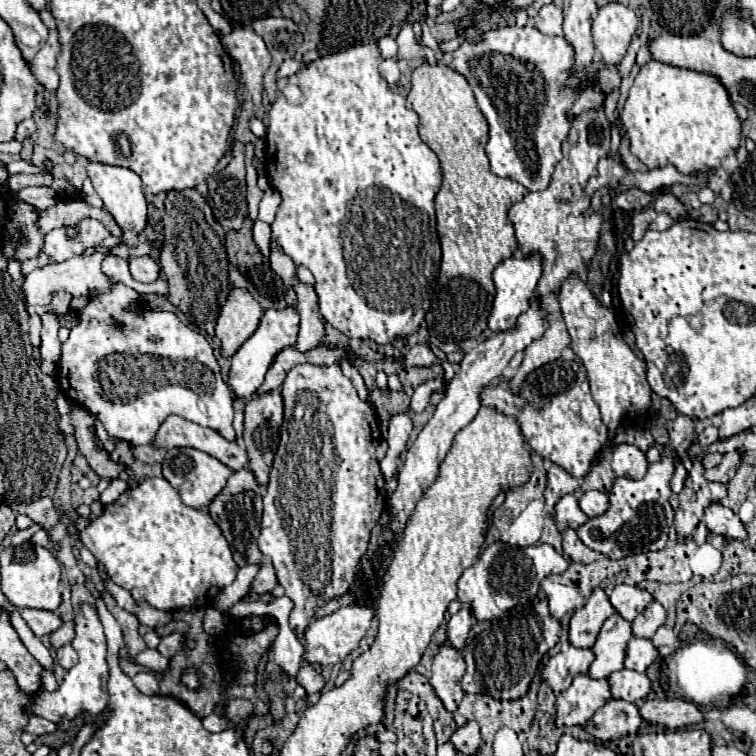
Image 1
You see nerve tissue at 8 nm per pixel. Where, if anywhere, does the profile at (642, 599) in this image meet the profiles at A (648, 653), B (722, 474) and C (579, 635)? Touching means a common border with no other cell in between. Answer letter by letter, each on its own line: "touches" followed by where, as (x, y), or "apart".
A: apart
B: apart
C: touches (611, 603)

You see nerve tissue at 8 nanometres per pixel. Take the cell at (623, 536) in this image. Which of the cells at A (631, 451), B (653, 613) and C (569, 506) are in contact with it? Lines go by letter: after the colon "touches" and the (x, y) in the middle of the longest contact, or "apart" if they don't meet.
A: touches (632, 477)
B: apart
C: touches (581, 525)

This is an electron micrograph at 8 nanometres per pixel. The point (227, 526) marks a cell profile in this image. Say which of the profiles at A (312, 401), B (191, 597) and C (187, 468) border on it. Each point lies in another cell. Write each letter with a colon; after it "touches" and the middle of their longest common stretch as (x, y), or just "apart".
A: touches (257, 542)
B: touches (223, 536)
C: touches (221, 490)

